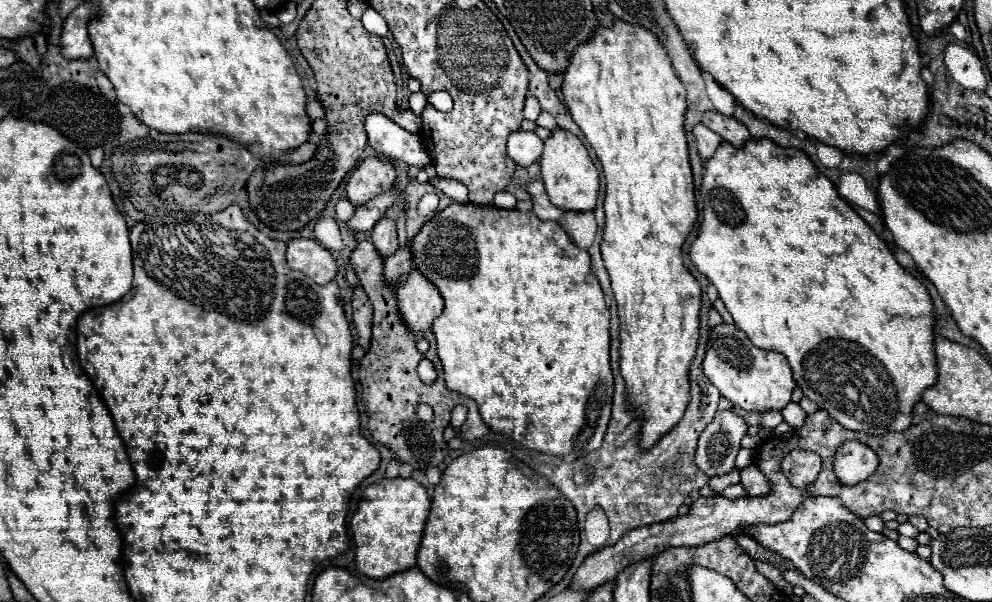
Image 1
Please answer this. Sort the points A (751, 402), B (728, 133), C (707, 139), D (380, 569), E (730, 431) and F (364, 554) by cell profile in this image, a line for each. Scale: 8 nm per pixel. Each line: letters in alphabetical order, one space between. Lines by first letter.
A
B
C
D F
E

